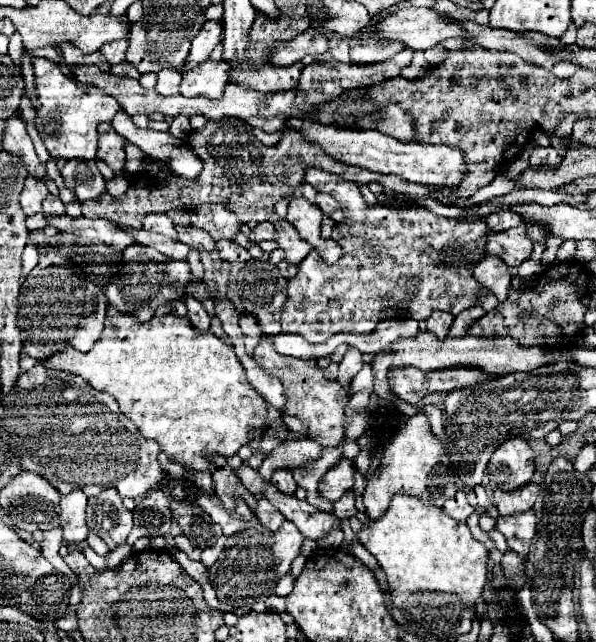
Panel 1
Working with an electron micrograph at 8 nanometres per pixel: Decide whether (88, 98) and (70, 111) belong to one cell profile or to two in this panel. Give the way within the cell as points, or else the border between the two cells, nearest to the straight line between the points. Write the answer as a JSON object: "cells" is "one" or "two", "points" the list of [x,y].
{"cells":"one","points":[[85,113]]}

